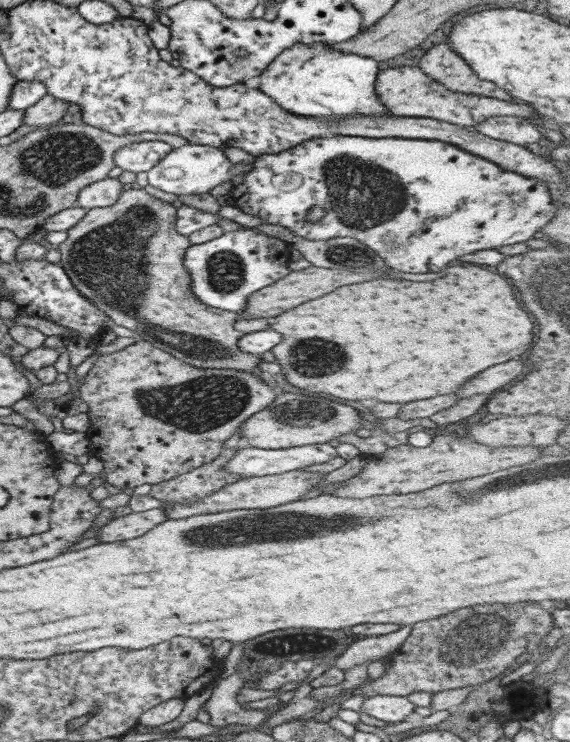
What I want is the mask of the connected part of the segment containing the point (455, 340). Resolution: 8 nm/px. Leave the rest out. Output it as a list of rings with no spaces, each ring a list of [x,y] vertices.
[[[451,266],[443,278],[431,280],[431,282],[409,282],[409,280],[369,280],[363,284],[351,284],[337,288],[335,292],[329,292],[317,300],[309,300],[305,304],[299,304],[293,310],[287,310],[279,316],[269,317],[267,320],[269,329],[279,332],[281,340],[270,351],[275,362],[279,364],[285,379],[291,386],[308,390],[319,394],[331,394],[337,398],[345,400],[355,400],[369,403],[369,398],[379,400],[379,402],[413,402],[413,400],[423,400],[431,396],[441,396],[449,392],[457,392],[467,380],[471,380],[475,374],[483,372],[489,366],[501,364],[513,356],[523,354],[525,350],[531,348],[533,342],[533,322],[523,312],[515,300],[513,288],[507,284],[507,280],[499,274],[493,274],[489,270],[483,270],[479,266]]]

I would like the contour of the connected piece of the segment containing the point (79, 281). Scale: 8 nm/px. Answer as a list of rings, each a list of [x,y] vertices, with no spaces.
[[[127,188],[111,206],[85,209],[83,218],[72,228],[67,228],[66,233],[66,239],[55,246],[60,252],[58,264],[75,286],[76,292],[95,304],[95,308],[99,308],[117,326],[133,330],[138,339],[150,342],[195,368],[243,370],[276,388],[272,375],[257,367],[262,362],[261,357],[243,352],[237,347],[237,340],[244,335],[233,327],[238,314],[201,304],[190,294],[188,288],[191,278],[181,264],[183,253],[190,242],[175,230],[175,208],[170,203],[154,198],[145,193],[143,188]]]

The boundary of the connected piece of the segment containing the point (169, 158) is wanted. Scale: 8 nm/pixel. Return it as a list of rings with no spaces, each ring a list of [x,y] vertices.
[[[185,144],[172,149],[164,158],[161,158],[153,168],[146,172],[149,186],[169,192],[169,194],[203,194],[211,188],[230,182],[229,168],[232,162],[226,158],[226,154],[220,148],[212,148],[207,145]]]

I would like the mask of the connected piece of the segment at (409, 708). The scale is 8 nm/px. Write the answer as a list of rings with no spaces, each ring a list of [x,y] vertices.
[[[377,694],[361,700],[359,714],[364,712],[380,722],[401,722],[405,716],[413,712],[415,705],[407,697],[389,696],[387,694]]]

